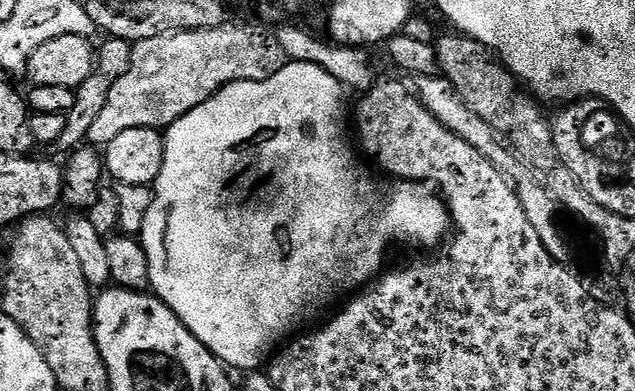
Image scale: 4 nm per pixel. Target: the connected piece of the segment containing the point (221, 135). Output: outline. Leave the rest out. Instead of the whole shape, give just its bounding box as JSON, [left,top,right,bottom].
[138,61,449,371]

